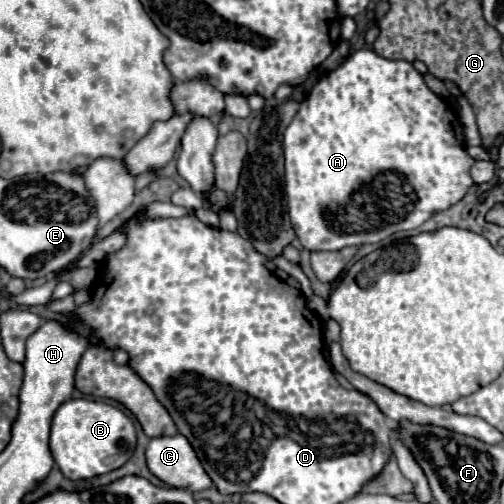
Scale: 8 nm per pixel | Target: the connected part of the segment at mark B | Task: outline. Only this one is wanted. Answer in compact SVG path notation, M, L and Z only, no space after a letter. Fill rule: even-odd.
M66 400L54 414L50 450L55 466L70 480L84 480L120 468L136 450L136 430L132 420L107 402Z

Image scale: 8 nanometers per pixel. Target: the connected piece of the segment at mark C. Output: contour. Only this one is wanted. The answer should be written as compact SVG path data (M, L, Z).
M182 434L150 438L146 446L148 468L154 476L174 488L200 492L212 486L194 448Z

